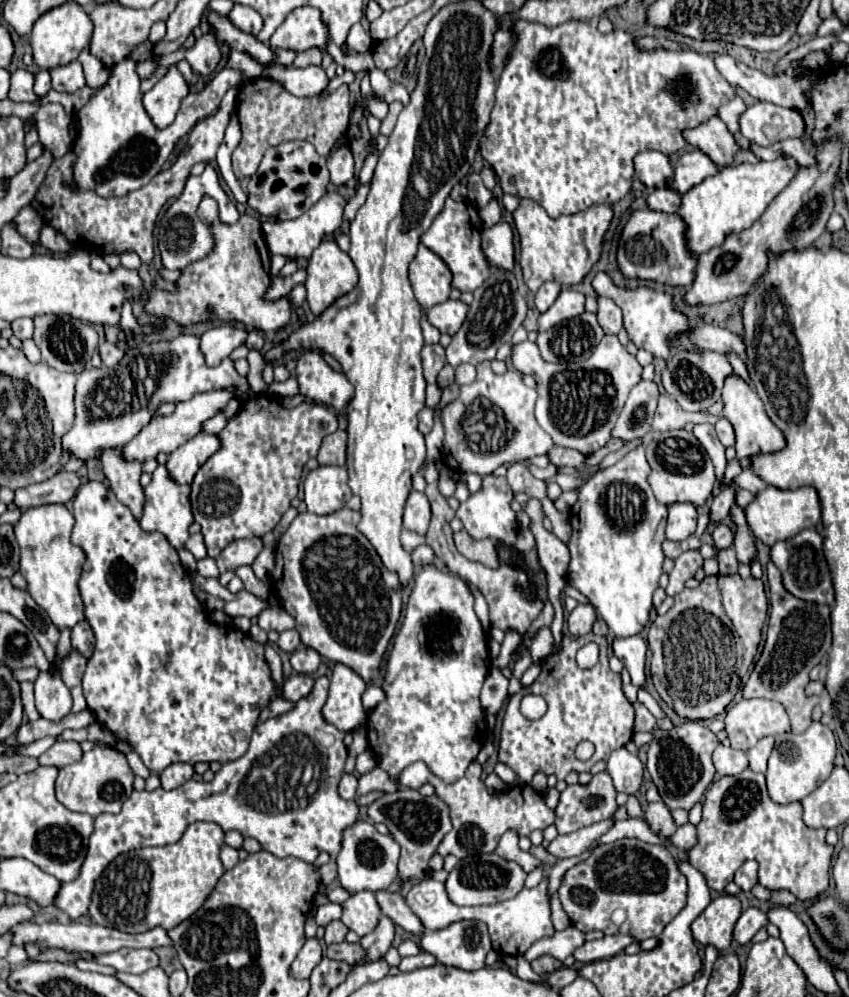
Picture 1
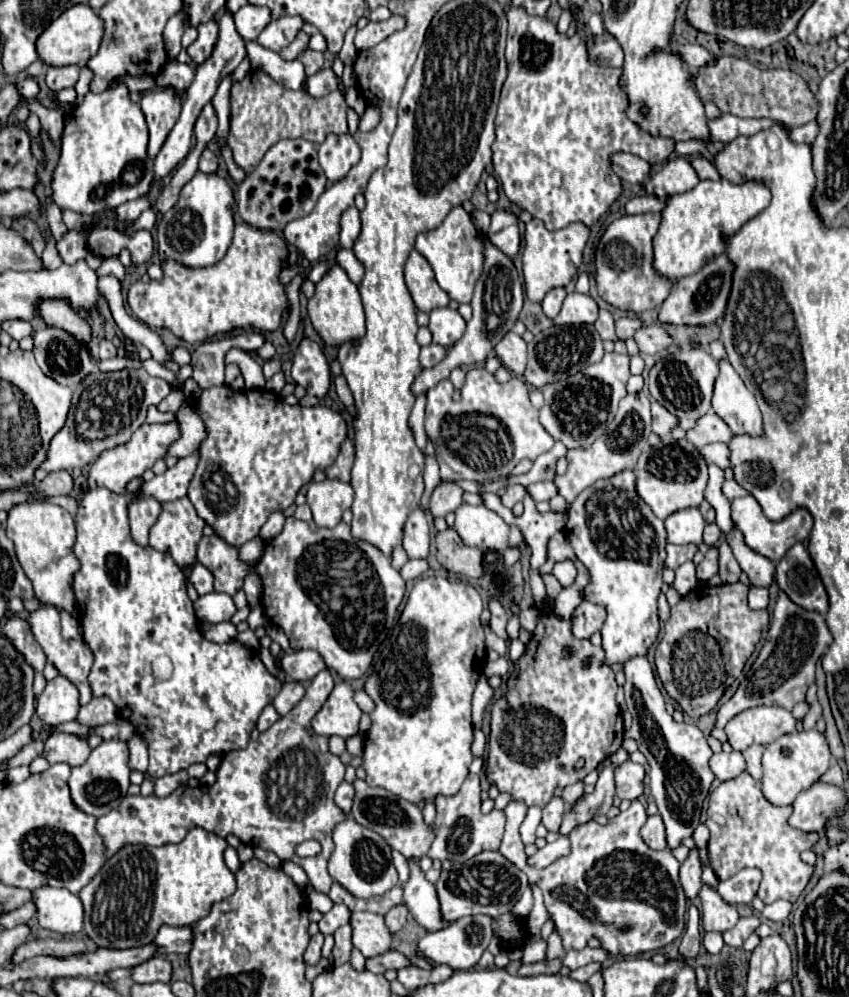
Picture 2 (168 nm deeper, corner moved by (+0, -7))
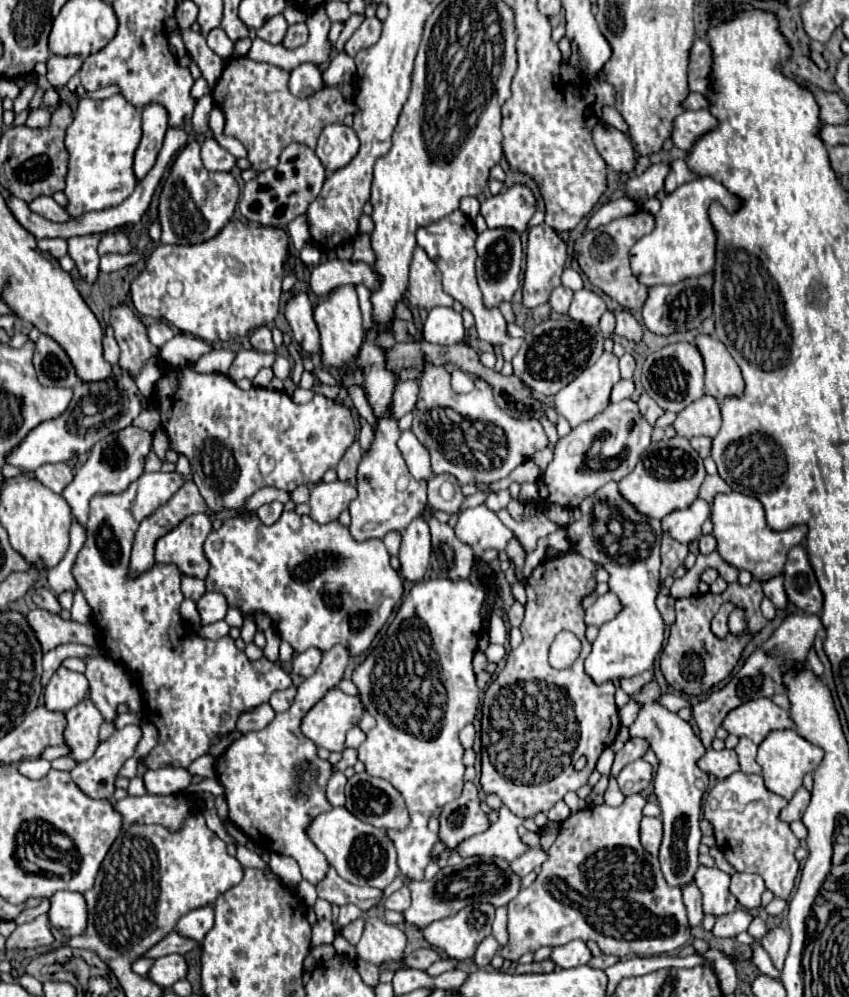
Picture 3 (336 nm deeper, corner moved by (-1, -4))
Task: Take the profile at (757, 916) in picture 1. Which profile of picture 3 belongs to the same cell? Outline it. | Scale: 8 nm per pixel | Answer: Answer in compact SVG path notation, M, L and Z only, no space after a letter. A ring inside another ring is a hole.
M737 908L735 912L729 912L725 916L717 916L717 922L713 926L713 934L717 938L733 938L739 932L745 932L747 926L751 924L751 920L753 920L753 916L747 910Z

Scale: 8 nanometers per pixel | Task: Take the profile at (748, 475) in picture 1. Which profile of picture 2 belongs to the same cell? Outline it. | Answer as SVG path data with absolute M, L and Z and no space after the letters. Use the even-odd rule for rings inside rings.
M734 479L726 481L724 487L722 487L722 491L724 491L724 495L726 495L728 499L736 499L736 497L744 497L744 495L748 495L748 491L744 491L744 487L740 487Z

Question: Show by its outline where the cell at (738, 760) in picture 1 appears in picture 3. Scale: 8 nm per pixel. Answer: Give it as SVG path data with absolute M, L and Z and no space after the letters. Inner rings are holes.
M727 748L721 750L721 752L707 750L701 756L701 760L697 760L697 766L703 772L707 772L707 774L719 778L719 780L723 780L723 778L727 778L727 776L731 776L733 772L739 770L739 760L737 760L735 750L727 750Z

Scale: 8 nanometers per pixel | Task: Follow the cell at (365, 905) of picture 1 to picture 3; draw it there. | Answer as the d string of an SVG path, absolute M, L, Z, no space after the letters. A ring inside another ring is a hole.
M369 916L363 938L357 944L357 956L375 966L403 960L407 938L405 934L377 916Z

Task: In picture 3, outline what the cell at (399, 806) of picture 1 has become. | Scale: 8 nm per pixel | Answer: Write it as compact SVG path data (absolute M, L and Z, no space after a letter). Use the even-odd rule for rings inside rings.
M367 772L353 774L345 786L345 798L347 798L345 808L365 824L371 824L371 826L383 828L383 830L387 830L387 828L403 830L409 824L409 814L407 814L401 794L383 778L373 778Z

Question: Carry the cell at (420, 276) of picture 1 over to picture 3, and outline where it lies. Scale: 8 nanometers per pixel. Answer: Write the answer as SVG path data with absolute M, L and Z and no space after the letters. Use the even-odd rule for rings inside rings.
M419 246L415 248L409 268L409 302L425 310L431 310L435 306L453 306L453 298L441 288L441 274L437 266Z

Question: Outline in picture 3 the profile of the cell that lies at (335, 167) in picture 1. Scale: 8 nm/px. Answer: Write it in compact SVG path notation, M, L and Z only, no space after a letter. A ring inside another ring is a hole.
M329 124L323 128L319 136L319 144L315 148L321 164L327 170L339 170L353 160L359 150L357 134L351 126L345 124Z

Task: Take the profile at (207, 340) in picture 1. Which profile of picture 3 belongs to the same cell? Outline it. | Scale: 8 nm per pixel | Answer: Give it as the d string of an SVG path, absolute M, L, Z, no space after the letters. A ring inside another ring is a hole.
M261 326L257 328L253 334L251 334L251 346L259 352L275 352L275 344L271 340L271 330L267 326Z

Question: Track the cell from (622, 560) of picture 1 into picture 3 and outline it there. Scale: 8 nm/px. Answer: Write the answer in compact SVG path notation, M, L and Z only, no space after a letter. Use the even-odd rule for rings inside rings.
M615 482L603 486L601 492L597 490L595 496L589 498L589 504L585 500L581 512L583 518L567 526L569 542L581 556L601 564L609 572L609 590L615 592L623 604L623 610L599 628L599 636L591 644L591 654L585 658L585 674L595 684L617 684L623 678L649 670L663 644L665 624L655 608L661 566L661 522L639 514L625 502Z

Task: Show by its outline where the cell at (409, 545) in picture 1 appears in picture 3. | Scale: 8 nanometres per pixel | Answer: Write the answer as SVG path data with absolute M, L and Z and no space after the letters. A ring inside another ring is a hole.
M389 532L383 538L383 544L385 544L385 548L389 550L391 556L397 556L399 554L399 544L401 544L401 532Z

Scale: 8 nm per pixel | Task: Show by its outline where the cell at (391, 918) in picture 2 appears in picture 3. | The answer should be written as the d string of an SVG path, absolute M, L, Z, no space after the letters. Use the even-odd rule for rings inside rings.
M407 886L399 888L397 892L393 892L387 900L385 900L385 908L389 910L397 910L397 912L403 912L405 908L409 908L411 904L411 892Z

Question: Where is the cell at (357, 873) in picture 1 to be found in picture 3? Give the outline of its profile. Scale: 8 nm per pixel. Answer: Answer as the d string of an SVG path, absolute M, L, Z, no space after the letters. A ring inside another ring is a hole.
M331 808L329 812L315 816L305 832L309 840L325 854L327 862L337 870L337 874L351 884L383 890L393 882L399 872L395 862L395 848L393 842L387 838L385 830L373 828L371 824L357 820L345 808Z

